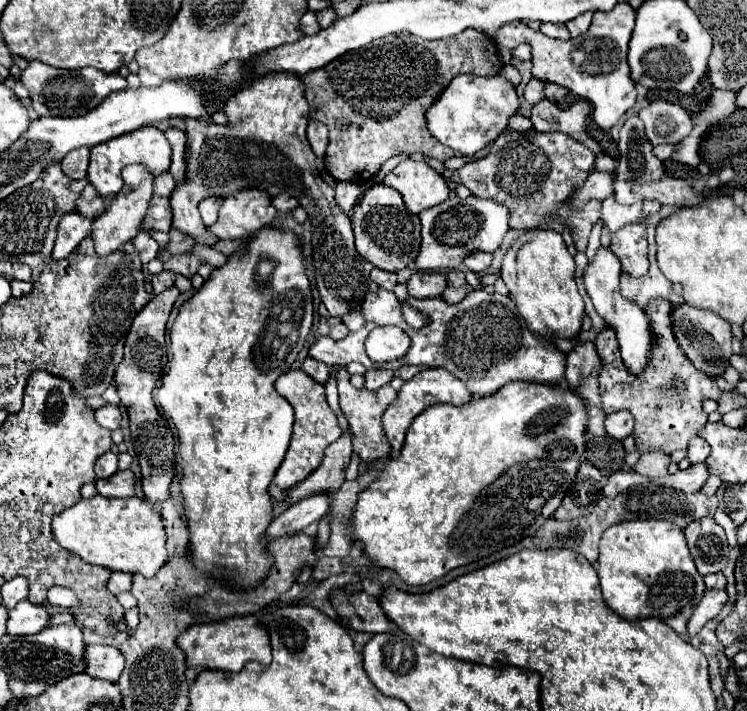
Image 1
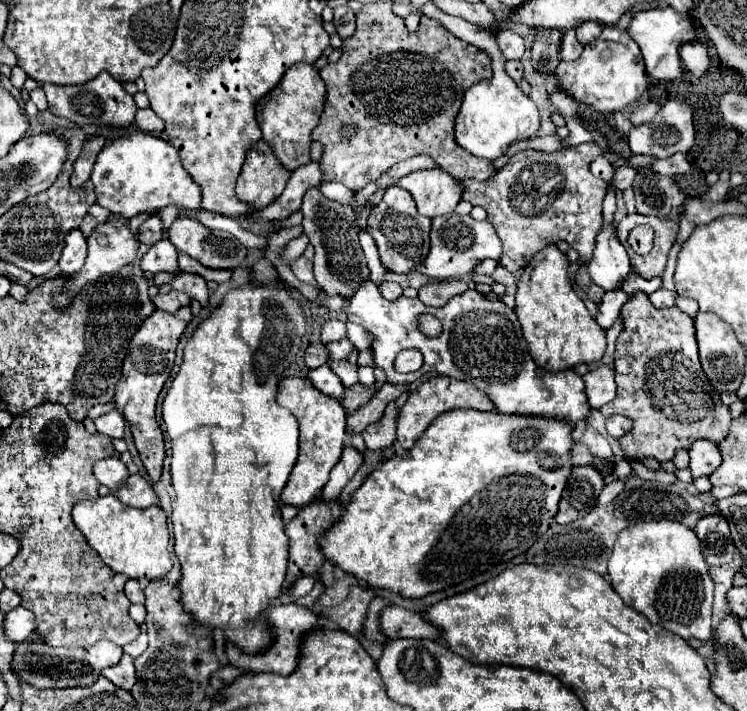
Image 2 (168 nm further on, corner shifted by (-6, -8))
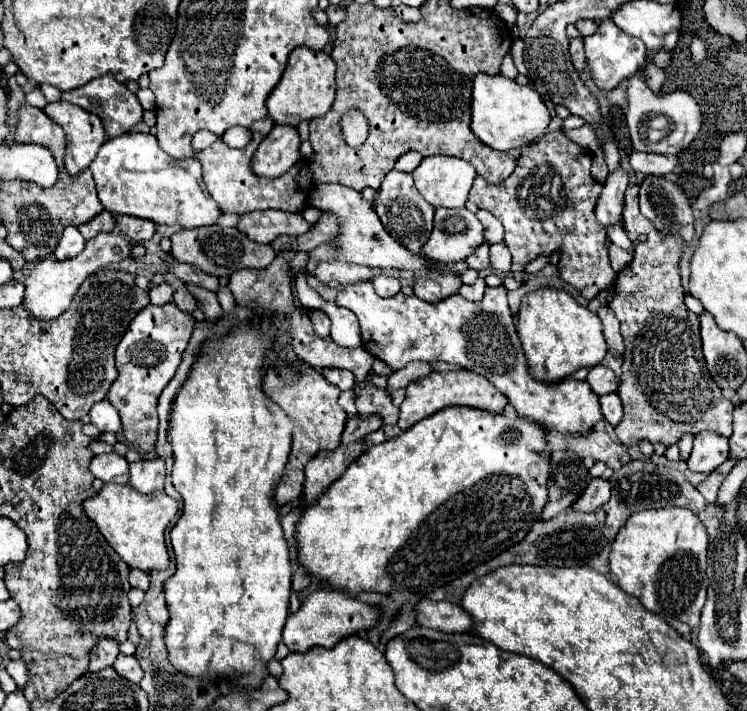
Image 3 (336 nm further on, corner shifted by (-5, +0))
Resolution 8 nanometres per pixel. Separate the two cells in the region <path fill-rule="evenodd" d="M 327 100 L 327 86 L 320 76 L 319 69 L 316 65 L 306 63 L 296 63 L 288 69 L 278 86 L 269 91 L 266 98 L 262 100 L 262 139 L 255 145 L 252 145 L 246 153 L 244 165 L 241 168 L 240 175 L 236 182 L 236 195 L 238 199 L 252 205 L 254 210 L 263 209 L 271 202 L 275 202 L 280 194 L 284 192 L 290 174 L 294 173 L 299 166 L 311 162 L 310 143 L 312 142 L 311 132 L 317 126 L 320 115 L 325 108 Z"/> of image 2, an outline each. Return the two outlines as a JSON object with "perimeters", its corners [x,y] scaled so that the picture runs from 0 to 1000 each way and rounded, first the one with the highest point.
{"perimeters":[[[[396,89],[386,97],[372,121],[351,141],[351,194],[375,229],[394,243],[400,233],[416,228],[416,186],[424,177],[438,141],[438,121],[423,91]]],[[[348,195],[329,215],[316,256],[316,274],[319,280],[337,288],[340,295],[352,294],[380,270],[388,245],[359,201]]]]}

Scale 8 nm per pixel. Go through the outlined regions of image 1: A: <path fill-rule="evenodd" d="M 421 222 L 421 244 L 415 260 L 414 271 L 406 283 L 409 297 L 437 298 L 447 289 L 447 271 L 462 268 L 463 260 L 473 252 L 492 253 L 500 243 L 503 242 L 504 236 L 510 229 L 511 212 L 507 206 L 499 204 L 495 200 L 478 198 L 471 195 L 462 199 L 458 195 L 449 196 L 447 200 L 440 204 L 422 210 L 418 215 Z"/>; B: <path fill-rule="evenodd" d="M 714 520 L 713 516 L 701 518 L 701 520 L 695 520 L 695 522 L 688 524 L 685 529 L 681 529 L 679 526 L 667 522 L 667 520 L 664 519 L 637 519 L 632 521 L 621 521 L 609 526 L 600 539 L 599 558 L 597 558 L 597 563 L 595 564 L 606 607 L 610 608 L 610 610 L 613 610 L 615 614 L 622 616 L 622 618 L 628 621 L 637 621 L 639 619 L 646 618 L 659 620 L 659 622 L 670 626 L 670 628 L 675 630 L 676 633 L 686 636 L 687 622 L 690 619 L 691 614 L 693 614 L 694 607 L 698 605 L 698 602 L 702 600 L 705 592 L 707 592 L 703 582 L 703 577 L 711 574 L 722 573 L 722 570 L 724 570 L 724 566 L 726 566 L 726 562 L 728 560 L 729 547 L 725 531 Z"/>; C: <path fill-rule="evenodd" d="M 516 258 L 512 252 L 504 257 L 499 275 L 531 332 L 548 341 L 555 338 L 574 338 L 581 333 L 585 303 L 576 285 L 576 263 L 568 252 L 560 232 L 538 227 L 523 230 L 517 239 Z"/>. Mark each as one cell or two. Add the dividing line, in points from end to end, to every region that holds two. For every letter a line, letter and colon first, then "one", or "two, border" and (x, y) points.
A: two, border (414, 270), (430, 271), (446, 271)
B: two, border (683, 529), (683, 536), (693, 559), (694, 567), (703, 576)
C: one

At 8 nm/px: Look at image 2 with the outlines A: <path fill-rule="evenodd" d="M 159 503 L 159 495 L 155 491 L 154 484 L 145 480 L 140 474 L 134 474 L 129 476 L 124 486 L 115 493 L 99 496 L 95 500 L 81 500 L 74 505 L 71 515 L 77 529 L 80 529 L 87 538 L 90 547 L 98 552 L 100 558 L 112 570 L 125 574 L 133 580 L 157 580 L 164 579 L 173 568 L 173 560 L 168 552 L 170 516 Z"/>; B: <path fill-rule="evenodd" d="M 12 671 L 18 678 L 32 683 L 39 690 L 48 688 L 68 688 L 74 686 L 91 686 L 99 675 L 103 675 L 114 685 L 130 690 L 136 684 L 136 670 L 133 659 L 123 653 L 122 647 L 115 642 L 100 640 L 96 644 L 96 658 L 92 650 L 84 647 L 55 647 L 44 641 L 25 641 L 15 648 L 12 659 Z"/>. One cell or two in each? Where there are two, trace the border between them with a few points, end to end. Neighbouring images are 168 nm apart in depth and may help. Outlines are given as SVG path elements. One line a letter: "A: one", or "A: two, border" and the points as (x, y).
A: two, border (115, 493), (114, 495), (120, 501), (134, 507), (158, 505)
B: two, border (123, 653), (119, 661), (109, 666), (103, 674)

